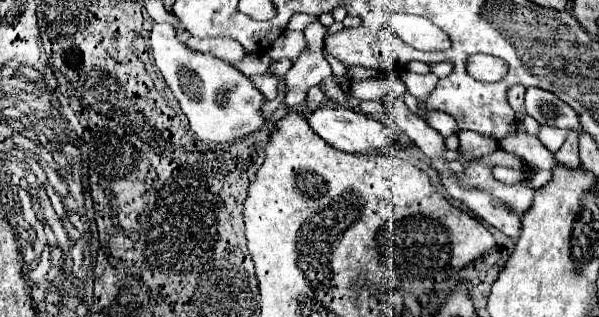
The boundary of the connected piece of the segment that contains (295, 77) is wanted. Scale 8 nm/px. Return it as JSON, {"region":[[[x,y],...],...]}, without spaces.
{"region":[[[315,21],[305,27],[307,49],[299,55],[293,67],[285,73],[285,101],[283,105],[299,105],[305,101],[307,89],[331,75],[331,65],[323,57],[323,39],[327,35],[327,25]]]}

